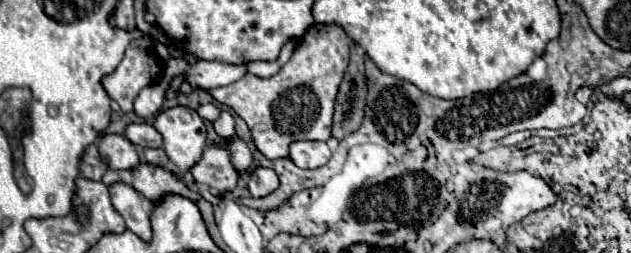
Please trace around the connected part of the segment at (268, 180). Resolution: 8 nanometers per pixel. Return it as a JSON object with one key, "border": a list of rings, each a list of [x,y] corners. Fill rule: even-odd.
{"border":[[[257,166],[257,168],[251,170],[251,178],[249,178],[249,192],[251,192],[251,196],[255,196],[255,198],[267,196],[277,186],[279,186],[279,178],[277,178],[273,168]]]}

